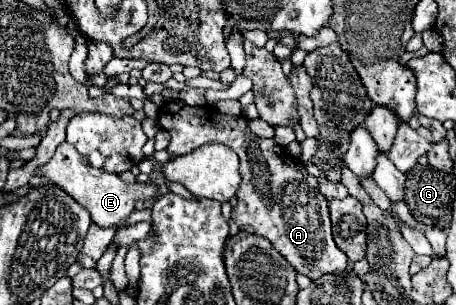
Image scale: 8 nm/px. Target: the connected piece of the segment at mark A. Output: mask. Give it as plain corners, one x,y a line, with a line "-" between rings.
172,101
160,115
160,125
172,139
166,151
174,157
194,151
206,143
222,143
230,147
240,159
240,187
236,191
238,205
232,207
232,219
240,231
260,235
276,247
296,273
316,281
322,275
338,275
346,271
348,257
340,251
332,239
328,201
318,191
314,177
288,155
288,151
276,145
272,139
262,139
248,131
244,117
230,117
218,113
214,107
190,107
182,101

